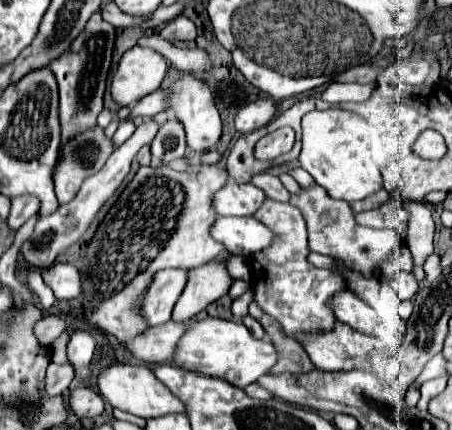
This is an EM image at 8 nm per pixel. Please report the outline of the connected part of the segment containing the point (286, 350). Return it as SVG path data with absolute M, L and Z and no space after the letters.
M257 303L249 305L249 313L263 325L263 329L267 331L271 343L275 343L275 347L279 351L279 361L271 369L273 375L279 375L279 373L301 375L301 373L307 373L307 371L315 369L311 359L307 357L305 349L299 343L295 343L293 337L285 335L283 327L279 327L277 319L271 319L271 315L267 315Z

